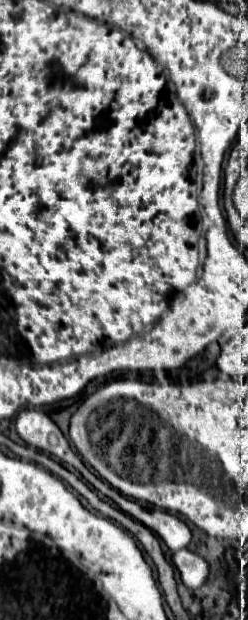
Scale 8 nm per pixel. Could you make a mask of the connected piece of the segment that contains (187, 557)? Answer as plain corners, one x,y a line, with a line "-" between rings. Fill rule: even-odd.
183,548
173,552
173,564
179,570
181,582
189,588
189,590
197,590
205,584
207,576
209,576
209,564
195,552

